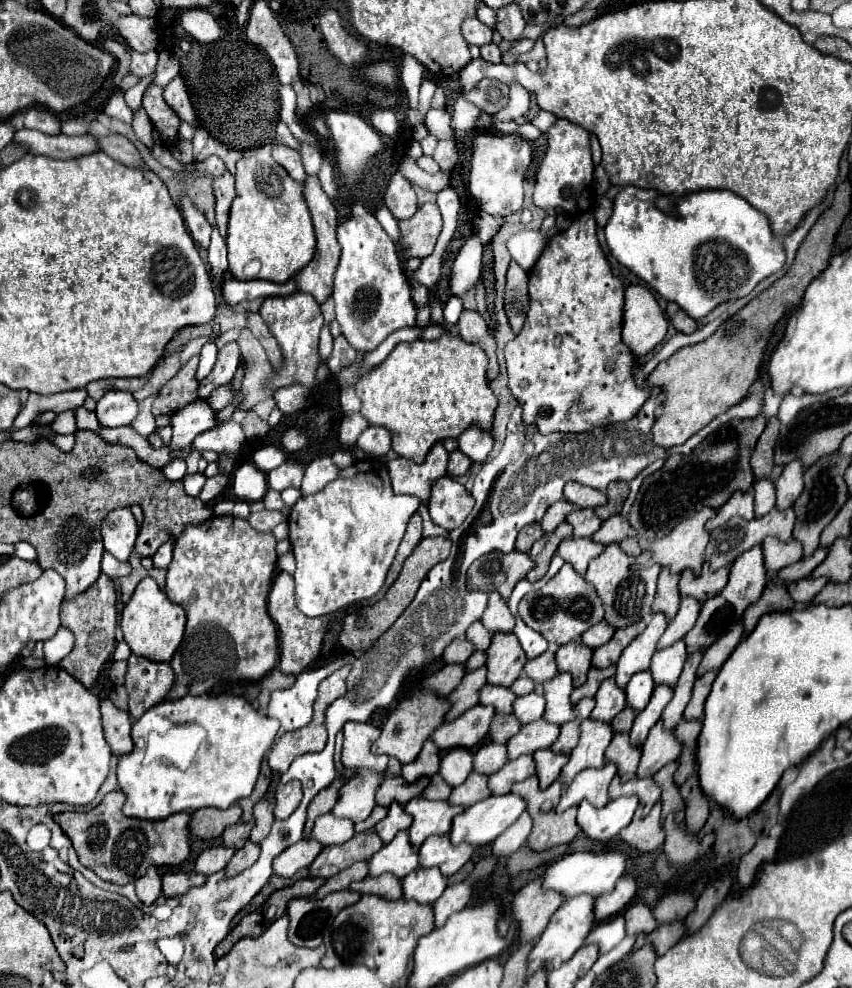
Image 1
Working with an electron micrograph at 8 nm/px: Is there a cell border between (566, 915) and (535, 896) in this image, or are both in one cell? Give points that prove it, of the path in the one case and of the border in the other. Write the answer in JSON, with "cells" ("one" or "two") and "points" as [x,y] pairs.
{"cells":"two","points":[[536,941],[549,925],[551,916],[563,905],[566,898]]}

